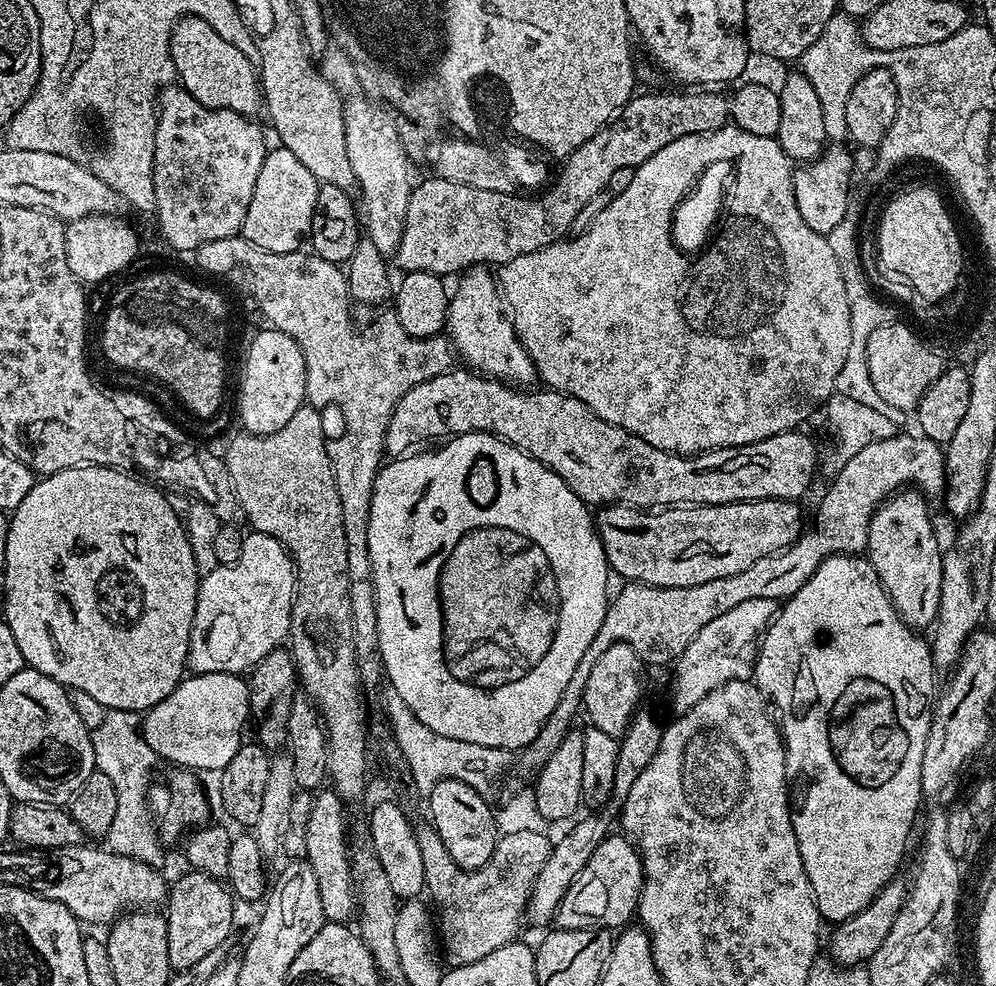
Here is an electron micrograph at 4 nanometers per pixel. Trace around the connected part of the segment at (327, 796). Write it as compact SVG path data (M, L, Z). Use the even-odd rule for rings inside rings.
M320 790L313 795L312 798L312 809L310 810L310 822L306 822L306 859L310 870L314 870L314 878L318 878L318 894L322 897L322 910L324 911L324 919L328 922L344 922L349 918L348 915L353 915L354 909L356 908L356 894L354 891L354 885L352 882L352 865L350 863L350 847L348 848L348 840L344 835L348 832L348 824L344 821L344 808L346 808L345 801L340 799L337 792L331 790Z

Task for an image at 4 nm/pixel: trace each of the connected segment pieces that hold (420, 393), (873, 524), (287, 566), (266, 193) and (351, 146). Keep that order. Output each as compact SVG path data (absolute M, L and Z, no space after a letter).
M449 370L438 374L434 378L430 378L426 382L422 382L418 386L414 386L410 390L406 390L406 394L402 394L402 398L398 402L398 406L394 406L394 414L390 414L390 426L386 426L386 442L384 443L384 451L389 457L400 458L411 450L415 444L420 444L423 440L436 440L439 436L443 438L451 438L461 436L464 432L491 432L500 440L505 440L508 444L513 444L518 450L525 452L530 458L534 458L538 462L542 462L550 470L554 470L554 474L558 474L562 478L562 482L566 482L566 486L570 486L570 490L574 490L574 494L578 494L578 498L589 506L611 506L614 504L627 504L635 506L641 510L652 510L657 506L703 506L706 504L734 504L741 500L787 500L796 502L796 499L807 490L812 484L812 475L818 472L818 458L816 462L816 444L808 436L803 436L803 431L793 430L783 432L777 436L766 438L762 442L754 442L747 444L744 448L717 448L711 452L697 454L691 458L677 456L674 452L663 452L654 446L650 446L650 442L642 442L642 438L638 438L634 434L630 434L626 430L622 430L618 426L614 426L610 422L606 422L602 418L598 418L598 414L594 414L582 402L578 402L578 398L569 396L567 392L554 392L551 390L543 390L544 392L532 392L536 390L521 390L519 387L511 384L505 384L503 380L497 380L493 377L483 374L477 374L472 370L463 370L464 372L456 372L457 370Z
M900 490L889 495L872 513L872 521L868 523L867 559L872 569L878 574L880 585L887 592L896 613L901 620L913 630L924 628L935 621L940 611L940 591L942 590L942 574L944 573L944 557L942 547L936 541L936 532L932 529L932 520L928 517L928 504L925 497L916 490Z
M255 530L249 531L242 542L242 555L238 562L218 564L210 573L200 577L188 643L187 667L193 673L247 673L255 664L262 662L266 654L281 647L289 639L295 593L296 569L292 567L291 554L284 549L282 542L278 542L278 538L270 538L270 534Z
M283 146L273 147L264 155L262 170L258 170L258 182L254 182L254 198L250 210L246 210L242 235L270 254L290 254L301 251L300 244L309 239L314 218L314 206L318 202L321 183L306 170L297 156Z
M356 94L352 101L349 99L345 103L344 125L346 154L350 157L350 166L354 166L356 188L360 192L358 204L362 209L366 238L378 246L384 257L395 257L396 247L404 233L406 210L414 187L413 181L408 181L408 155L387 112L363 94Z

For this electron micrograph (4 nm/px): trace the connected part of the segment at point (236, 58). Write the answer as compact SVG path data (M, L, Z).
M184 16L172 28L170 38L170 54L174 62L176 80L202 106L234 110L249 118L259 117L262 112L262 89L258 68L253 61L238 50L210 22L197 16Z

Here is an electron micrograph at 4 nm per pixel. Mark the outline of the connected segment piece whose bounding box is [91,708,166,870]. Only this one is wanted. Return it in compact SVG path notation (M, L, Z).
M107 709L100 726L91 729L97 771L106 774L117 791L117 814L104 837L109 851L130 857L144 865L160 870L166 860L163 843L158 837L156 820L149 808L150 774L158 764L158 757L146 744L141 731L139 713Z

